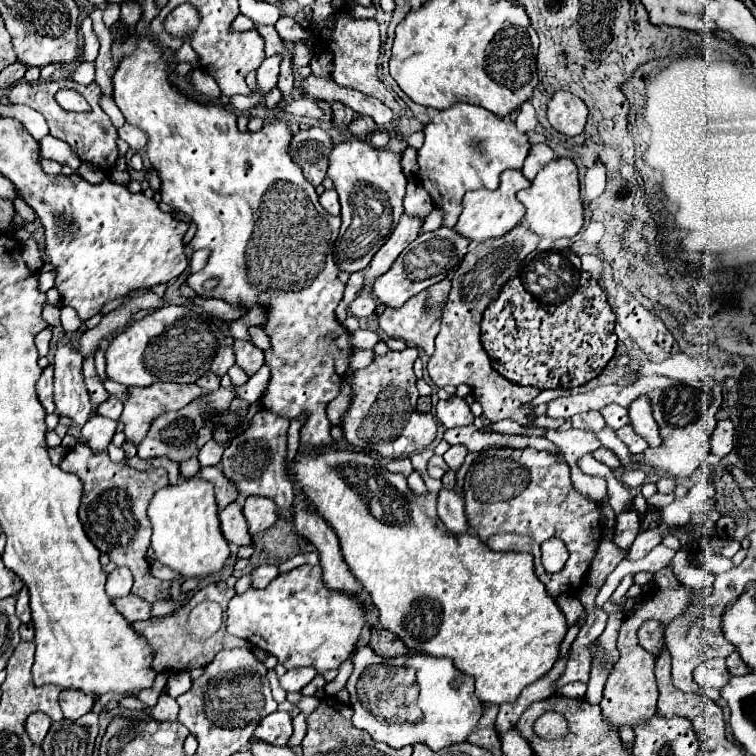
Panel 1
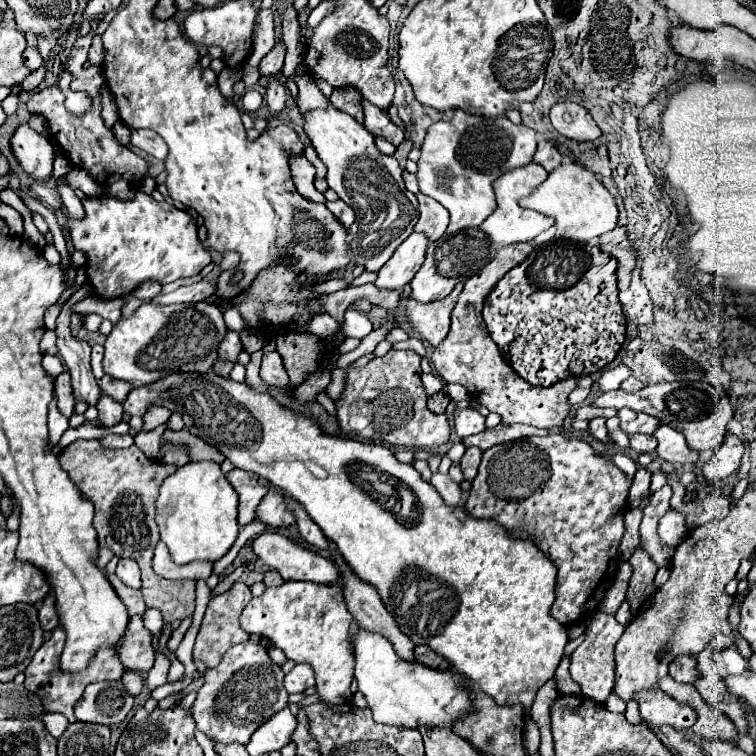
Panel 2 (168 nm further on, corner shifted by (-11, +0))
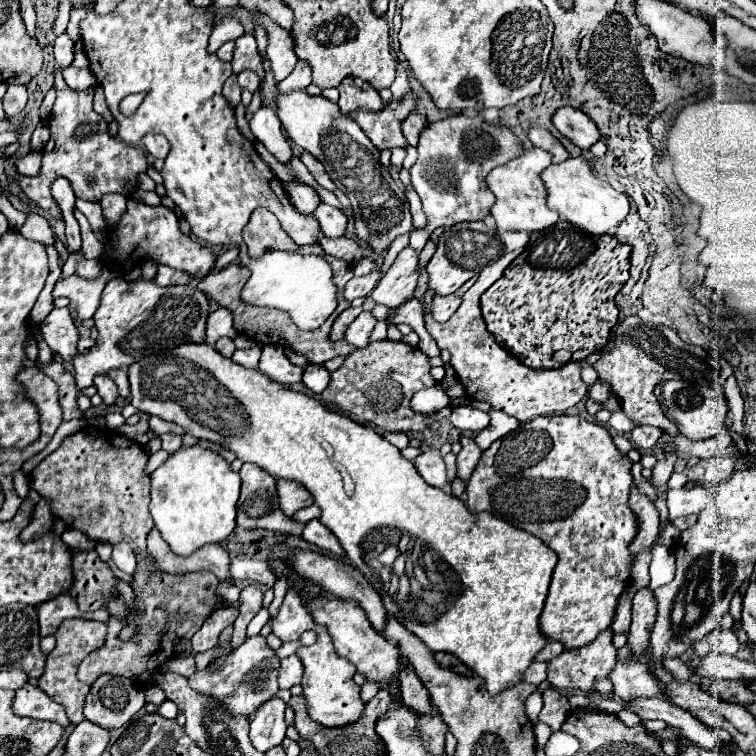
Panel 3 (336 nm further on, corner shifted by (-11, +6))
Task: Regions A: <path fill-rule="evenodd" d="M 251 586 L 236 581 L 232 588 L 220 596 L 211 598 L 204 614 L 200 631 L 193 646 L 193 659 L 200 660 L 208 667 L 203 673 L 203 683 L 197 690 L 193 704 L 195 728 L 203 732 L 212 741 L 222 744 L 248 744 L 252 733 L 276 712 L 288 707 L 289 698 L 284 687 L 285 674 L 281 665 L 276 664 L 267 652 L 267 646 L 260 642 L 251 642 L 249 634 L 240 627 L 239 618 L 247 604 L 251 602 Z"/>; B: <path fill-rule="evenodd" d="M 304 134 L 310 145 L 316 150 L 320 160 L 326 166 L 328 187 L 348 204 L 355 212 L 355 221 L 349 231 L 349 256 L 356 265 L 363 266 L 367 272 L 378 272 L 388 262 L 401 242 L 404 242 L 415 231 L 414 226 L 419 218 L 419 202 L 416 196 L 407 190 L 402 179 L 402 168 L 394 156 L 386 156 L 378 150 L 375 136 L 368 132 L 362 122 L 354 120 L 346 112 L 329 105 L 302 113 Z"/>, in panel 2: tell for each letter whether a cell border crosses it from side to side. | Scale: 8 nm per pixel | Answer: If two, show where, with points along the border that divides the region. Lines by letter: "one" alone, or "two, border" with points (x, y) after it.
A: two, border (248, 639), (230, 647), (214, 667), (208, 668)
B: one

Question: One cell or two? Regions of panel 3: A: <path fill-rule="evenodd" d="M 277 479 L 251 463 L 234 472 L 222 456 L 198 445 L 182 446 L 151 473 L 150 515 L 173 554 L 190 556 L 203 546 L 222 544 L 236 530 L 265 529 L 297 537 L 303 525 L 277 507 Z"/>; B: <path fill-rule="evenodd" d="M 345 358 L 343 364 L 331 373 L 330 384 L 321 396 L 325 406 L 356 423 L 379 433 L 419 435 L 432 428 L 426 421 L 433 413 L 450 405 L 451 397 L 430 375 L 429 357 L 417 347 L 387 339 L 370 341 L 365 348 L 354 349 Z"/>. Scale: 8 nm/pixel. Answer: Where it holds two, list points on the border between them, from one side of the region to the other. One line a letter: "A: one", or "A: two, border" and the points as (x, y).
A: two, border (239, 473), (240, 492), (236, 503), (237, 527)
B: two, border (436, 385), (420, 389), (410, 400), (410, 406), (416, 411), (432, 413)

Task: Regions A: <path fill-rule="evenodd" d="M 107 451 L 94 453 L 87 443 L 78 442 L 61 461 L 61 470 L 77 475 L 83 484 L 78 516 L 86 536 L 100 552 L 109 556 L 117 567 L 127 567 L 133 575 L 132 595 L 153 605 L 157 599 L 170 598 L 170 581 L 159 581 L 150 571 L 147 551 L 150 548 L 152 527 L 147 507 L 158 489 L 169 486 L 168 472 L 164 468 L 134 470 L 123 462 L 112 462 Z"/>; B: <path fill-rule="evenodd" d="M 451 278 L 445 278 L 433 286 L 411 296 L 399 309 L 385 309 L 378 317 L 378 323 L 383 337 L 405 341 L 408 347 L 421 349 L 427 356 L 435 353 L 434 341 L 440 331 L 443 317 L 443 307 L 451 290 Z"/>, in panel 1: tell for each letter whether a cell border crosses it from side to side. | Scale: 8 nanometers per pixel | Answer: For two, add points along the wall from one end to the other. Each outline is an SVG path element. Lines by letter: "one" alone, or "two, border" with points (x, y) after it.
A: one
B: one

